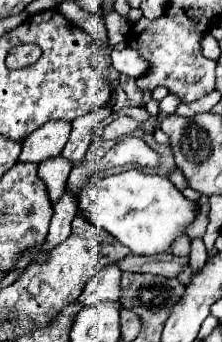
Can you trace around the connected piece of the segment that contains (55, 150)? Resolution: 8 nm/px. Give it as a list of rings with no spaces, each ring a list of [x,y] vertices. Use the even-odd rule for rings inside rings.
[[[49,121],[43,127],[35,129],[27,139],[23,139],[23,151],[19,161],[41,163],[61,155],[67,139],[69,139],[71,123]]]

